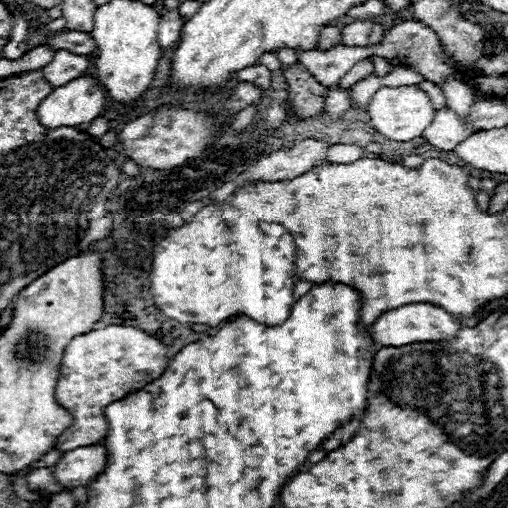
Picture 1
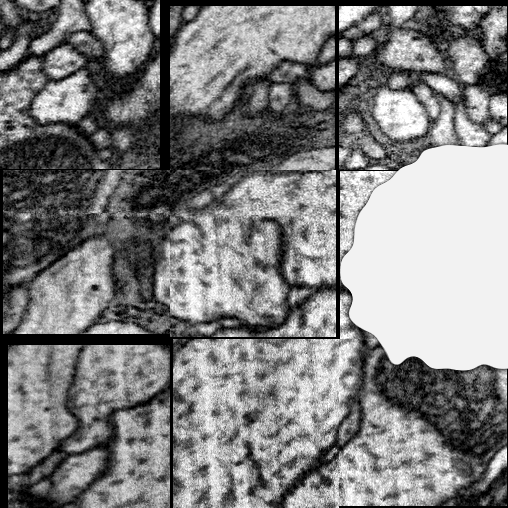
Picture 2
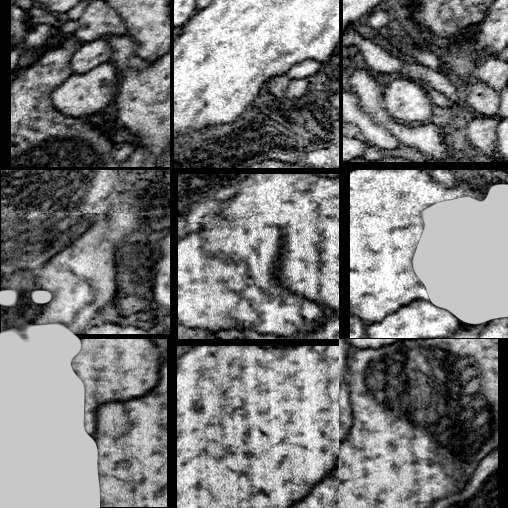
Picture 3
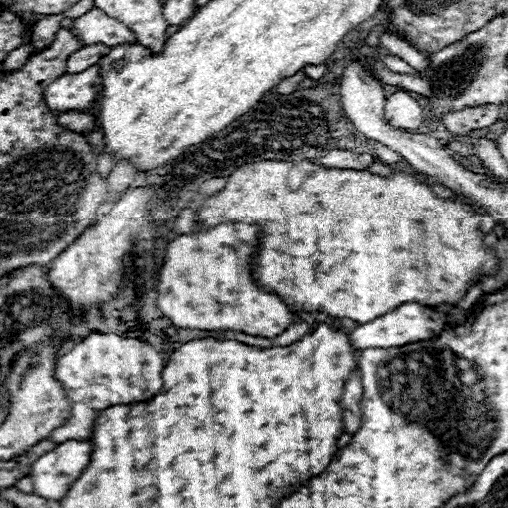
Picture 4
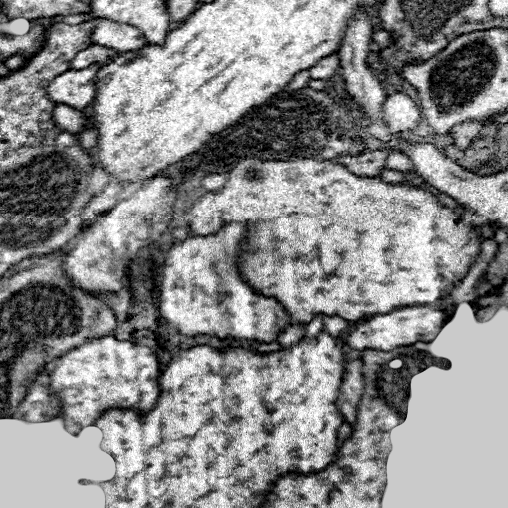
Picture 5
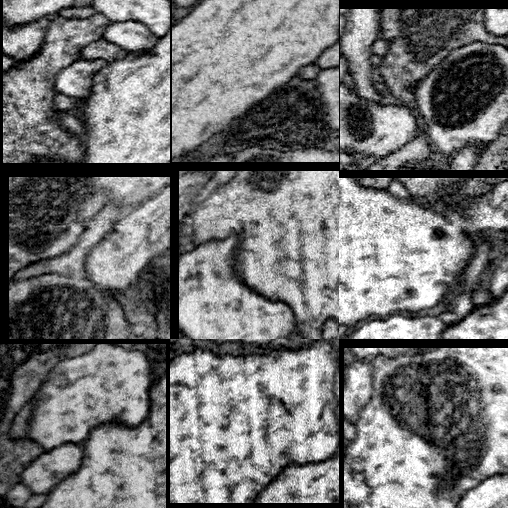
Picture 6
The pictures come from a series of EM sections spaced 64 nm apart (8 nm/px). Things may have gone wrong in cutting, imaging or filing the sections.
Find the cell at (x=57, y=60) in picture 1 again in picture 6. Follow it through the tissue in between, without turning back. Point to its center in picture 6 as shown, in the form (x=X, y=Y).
(x=102, y=49)

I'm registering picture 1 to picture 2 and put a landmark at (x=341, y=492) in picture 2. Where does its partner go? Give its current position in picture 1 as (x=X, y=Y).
(x=342, y=494)

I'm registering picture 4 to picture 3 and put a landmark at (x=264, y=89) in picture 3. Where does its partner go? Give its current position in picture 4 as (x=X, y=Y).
(x=260, y=91)

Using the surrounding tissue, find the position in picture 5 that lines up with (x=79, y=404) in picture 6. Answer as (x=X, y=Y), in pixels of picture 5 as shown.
(x=83, y=399)

